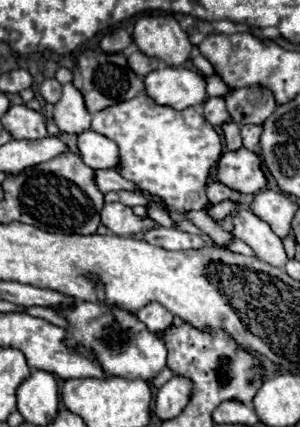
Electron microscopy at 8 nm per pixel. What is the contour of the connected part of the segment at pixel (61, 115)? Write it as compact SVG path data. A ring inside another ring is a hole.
M66 83L60 101L54 105L54 121L60 127L62 133L74 133L78 135L80 131L90 129L90 113L84 107L84 99L80 91L72 85Z

